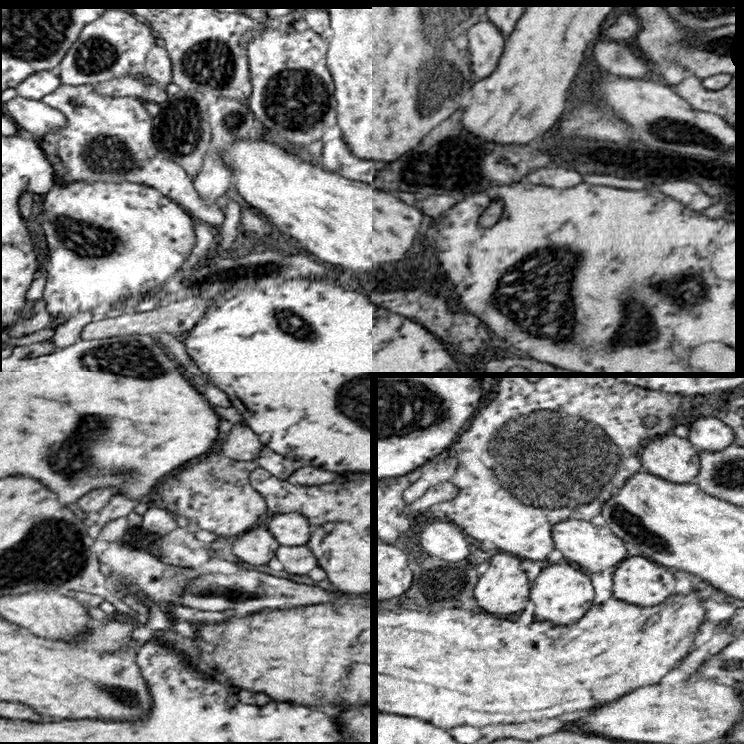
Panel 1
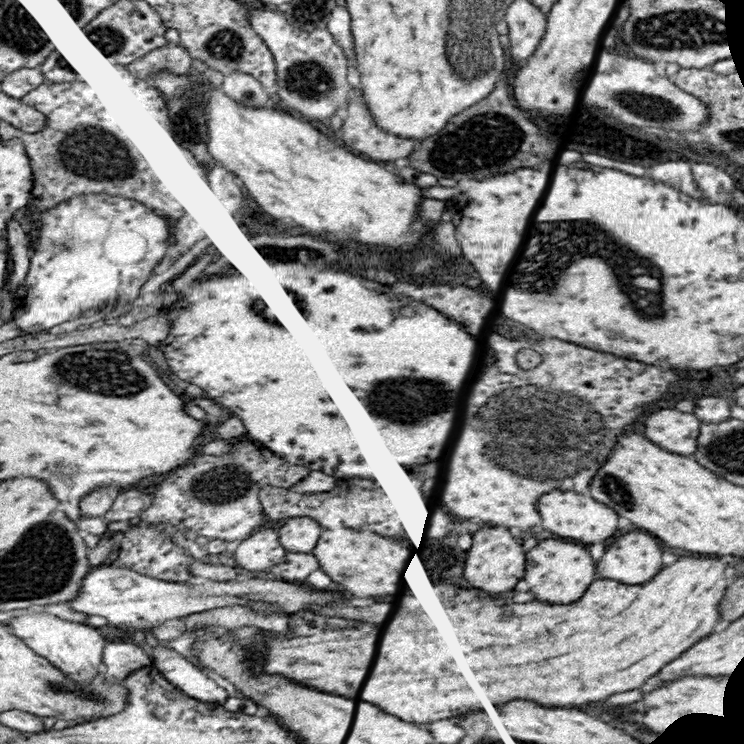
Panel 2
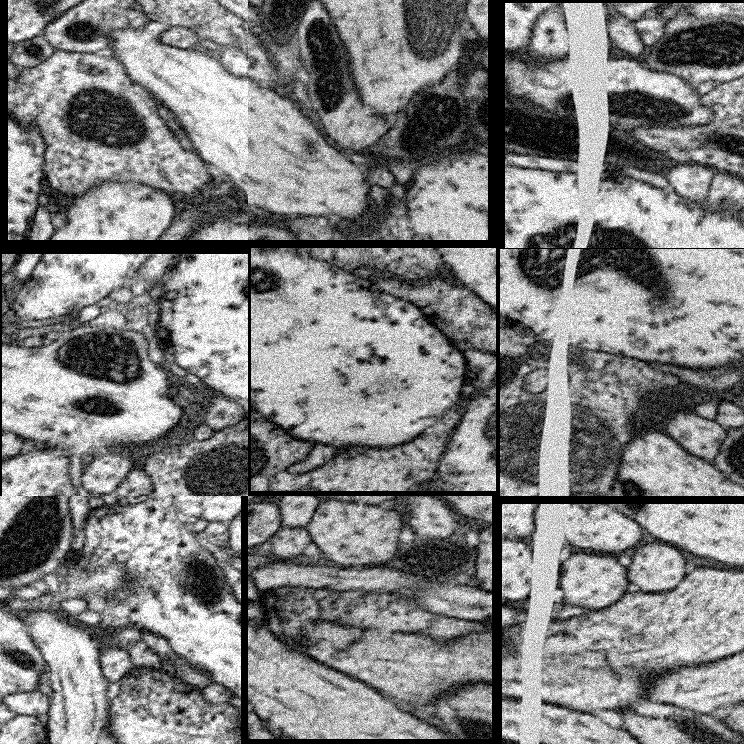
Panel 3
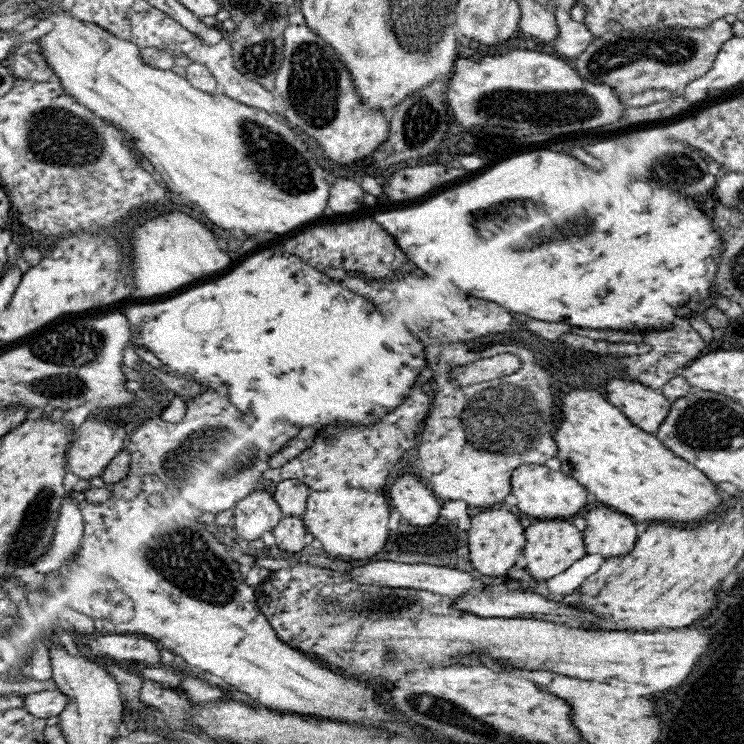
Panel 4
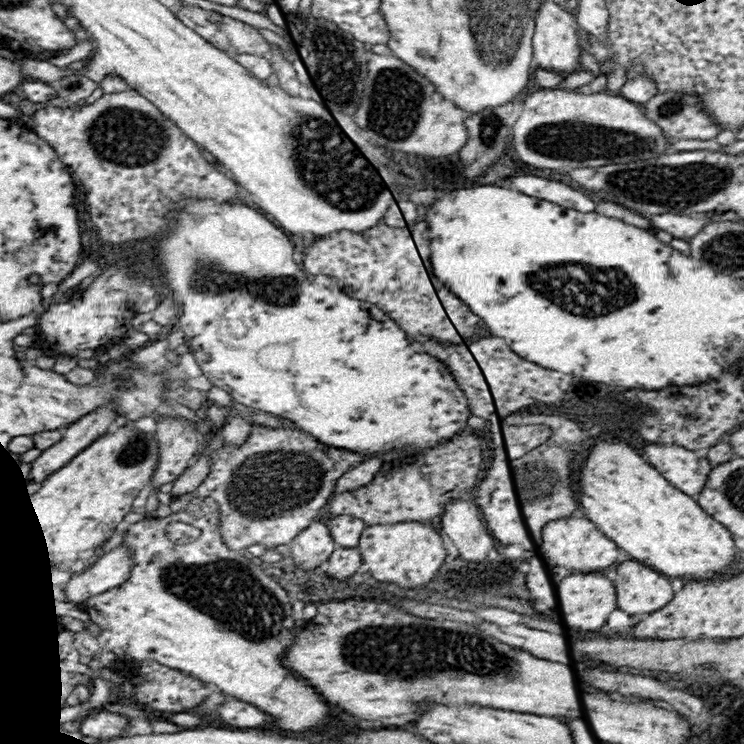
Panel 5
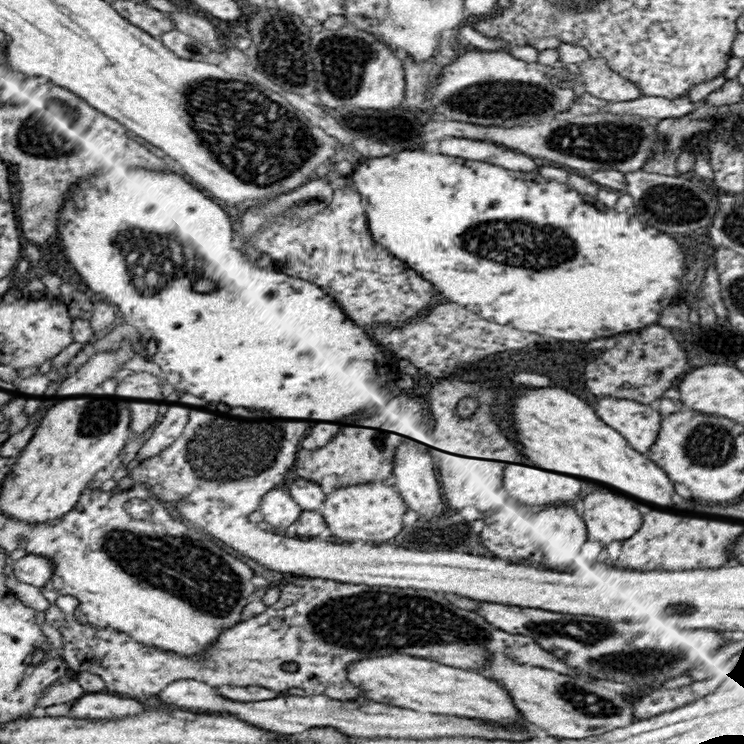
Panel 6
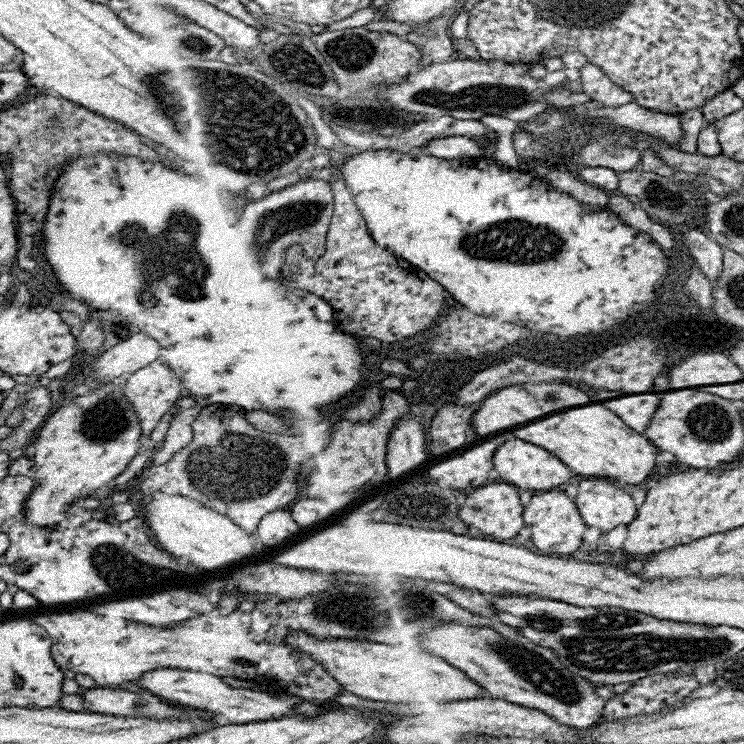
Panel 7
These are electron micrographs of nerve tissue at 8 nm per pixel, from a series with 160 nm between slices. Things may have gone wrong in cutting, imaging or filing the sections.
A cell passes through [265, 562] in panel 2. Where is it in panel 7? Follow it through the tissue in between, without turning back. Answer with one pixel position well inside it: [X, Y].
[279, 531]

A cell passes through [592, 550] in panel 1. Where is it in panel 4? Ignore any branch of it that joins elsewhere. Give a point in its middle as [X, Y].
[539, 492]

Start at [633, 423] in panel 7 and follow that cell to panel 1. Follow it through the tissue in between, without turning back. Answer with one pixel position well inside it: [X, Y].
[675, 459]

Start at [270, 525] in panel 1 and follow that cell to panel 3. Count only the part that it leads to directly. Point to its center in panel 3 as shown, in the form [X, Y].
[297, 507]

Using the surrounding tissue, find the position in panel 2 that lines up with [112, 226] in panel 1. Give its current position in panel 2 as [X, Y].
[98, 231]

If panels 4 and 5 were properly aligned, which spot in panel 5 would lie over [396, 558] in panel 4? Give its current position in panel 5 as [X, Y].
[449, 602]

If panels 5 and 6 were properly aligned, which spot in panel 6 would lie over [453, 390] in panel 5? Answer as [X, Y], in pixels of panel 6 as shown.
[396, 360]

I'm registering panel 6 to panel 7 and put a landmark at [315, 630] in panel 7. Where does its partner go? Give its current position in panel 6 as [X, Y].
[324, 638]

